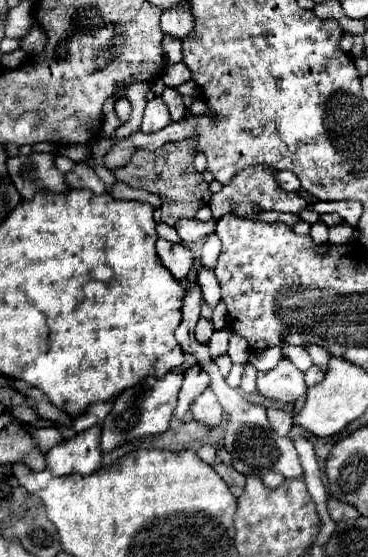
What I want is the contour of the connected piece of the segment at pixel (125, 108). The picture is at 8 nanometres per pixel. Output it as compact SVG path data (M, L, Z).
M121 96L117 102L115 102L115 114L119 116L119 120L127 122L131 118L131 104L125 96Z

